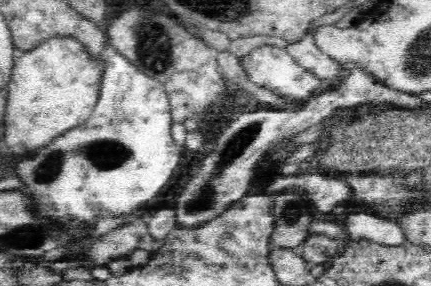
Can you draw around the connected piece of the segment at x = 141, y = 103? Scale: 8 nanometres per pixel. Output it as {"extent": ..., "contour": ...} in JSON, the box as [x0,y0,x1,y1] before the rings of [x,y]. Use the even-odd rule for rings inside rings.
{"extent":[17,51,180,222],"contour":[[[121,51],[113,52],[101,58],[99,94],[91,117],[41,147],[35,156],[27,156],[17,172],[27,188],[36,194],[43,213],[85,222],[95,222],[101,210],[115,216],[130,216],[135,213],[131,210],[141,208],[147,198],[157,194],[179,161],[180,146],[171,136],[172,123],[165,85],[139,69]]]}

